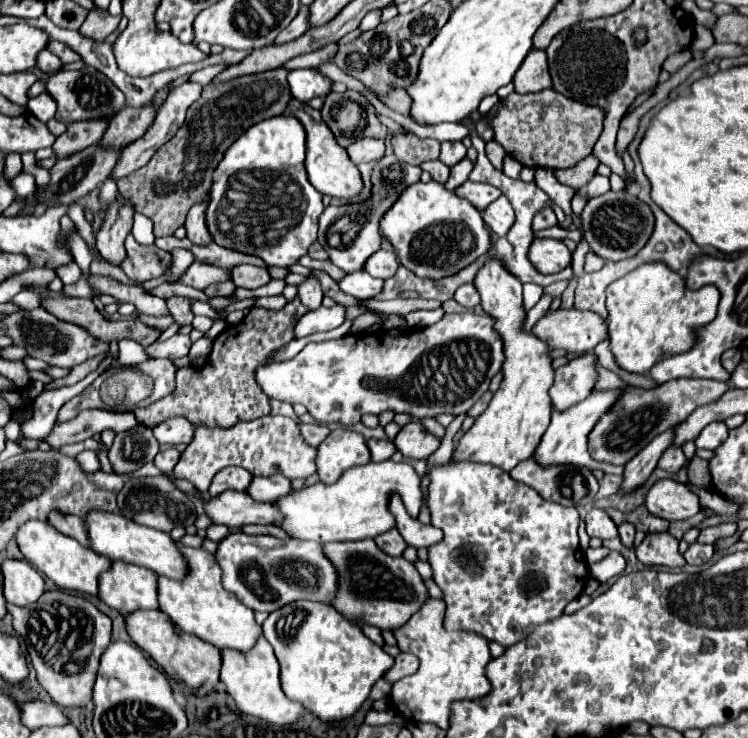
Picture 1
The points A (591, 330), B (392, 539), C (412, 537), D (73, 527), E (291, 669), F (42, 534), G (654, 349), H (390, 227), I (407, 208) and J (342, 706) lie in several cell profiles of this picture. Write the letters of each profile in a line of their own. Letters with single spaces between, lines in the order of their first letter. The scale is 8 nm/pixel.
A
B
C
D
E J
F
G
H I

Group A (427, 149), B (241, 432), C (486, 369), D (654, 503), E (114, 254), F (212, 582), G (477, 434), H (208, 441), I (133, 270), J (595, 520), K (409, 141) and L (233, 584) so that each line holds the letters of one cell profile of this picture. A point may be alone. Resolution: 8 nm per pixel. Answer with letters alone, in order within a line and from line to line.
A K
B H
C
D
E
F
G
I
J
L

